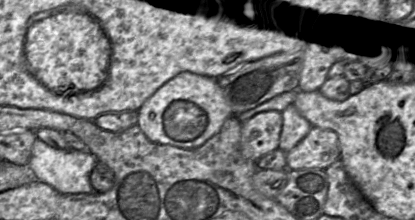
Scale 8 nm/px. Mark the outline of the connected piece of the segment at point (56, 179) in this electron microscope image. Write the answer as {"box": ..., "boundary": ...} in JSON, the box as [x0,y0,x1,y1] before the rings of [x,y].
{"box":[28,137,96,195],"boundary":[[[36,137],[28,167],[36,180],[51,186],[61,195],[96,194],[89,179],[96,164],[96,157],[88,151],[55,149]]]}

